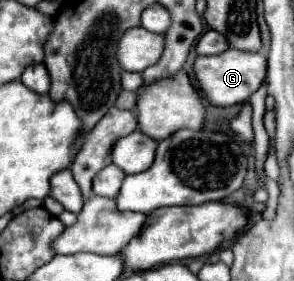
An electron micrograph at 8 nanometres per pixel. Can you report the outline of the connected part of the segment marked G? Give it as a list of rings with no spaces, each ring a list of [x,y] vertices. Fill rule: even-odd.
[[[228,49],[220,55],[198,57],[194,63],[194,73],[198,79],[198,87],[208,99],[208,103],[218,107],[230,107],[248,101],[250,95],[260,89],[260,85],[266,79],[266,55],[262,51],[248,53],[248,51]]]

